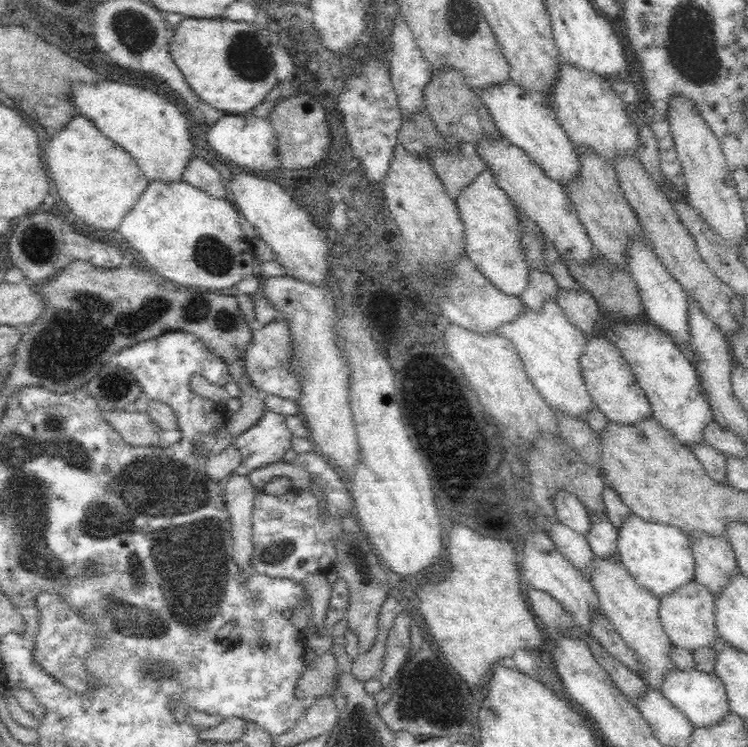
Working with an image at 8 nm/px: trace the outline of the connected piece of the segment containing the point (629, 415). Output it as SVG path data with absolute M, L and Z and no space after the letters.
M592 336L586 340L586 346L582 348L582 370L584 370L584 380L588 384L588 394L592 396L594 404L598 410L612 422L616 424L636 424L642 420L650 420L654 416L652 404L648 402L646 392L640 388L636 372L632 372L632 366L620 350L610 344L608 338L604 336Z

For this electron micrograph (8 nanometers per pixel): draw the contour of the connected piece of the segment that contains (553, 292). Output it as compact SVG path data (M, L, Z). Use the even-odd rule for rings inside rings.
M530 272L528 274L528 288L524 288L524 292L522 292L522 302L528 306L528 308L532 308L532 310L536 310L536 312L540 312L542 310L542 306L544 306L544 302L548 302L548 300L554 300L556 302L556 298L558 298L558 290L560 290L560 286L558 286L558 282L546 272L546 274L540 274L540 272Z

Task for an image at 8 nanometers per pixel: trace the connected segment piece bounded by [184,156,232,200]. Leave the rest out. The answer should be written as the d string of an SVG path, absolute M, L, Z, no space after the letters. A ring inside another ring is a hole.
M196 156L190 158L190 162L188 162L186 170L184 170L184 182L212 194L214 198L232 200L232 196L228 196L230 192L228 192L226 180L204 158L196 158Z

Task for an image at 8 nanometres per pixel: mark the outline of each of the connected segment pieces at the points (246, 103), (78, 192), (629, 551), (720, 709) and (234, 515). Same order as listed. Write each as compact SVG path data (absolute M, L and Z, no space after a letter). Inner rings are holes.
M186 18L178 28L174 28L174 38L168 42L168 50L180 72L184 74L186 84L212 108L224 110L228 114L252 114L256 106L260 106L272 88L278 84L276 64L272 60L274 38L262 34L262 26L250 24L244 20L230 18Z
M76 116L52 136L42 160L48 160L50 178L60 198L86 224L102 230L120 230L122 218L136 206L148 180L132 154L122 150L112 138L104 136L86 116Z
M638 516L626 518L622 528L618 530L618 552L620 560L628 568L628 572L634 576L638 584L642 584L650 594L656 598L662 598L680 586L696 580L694 572L694 552L692 544L686 532L672 524L656 524L656 522L644 522Z
M676 668L666 674L660 690L662 690L664 698L668 698L674 706L678 706L678 710L682 714L686 714L686 718L690 722L694 722L694 726L714 726L714 724L722 722L728 716L728 712L732 710L728 704L724 682L718 678L718 674Z
M230 476L226 482L226 506L230 512L232 522L232 538L234 538L234 552L232 558L238 568L246 576L258 574L252 566L254 542L252 542L252 504L256 496L256 486L252 484L250 476Z

